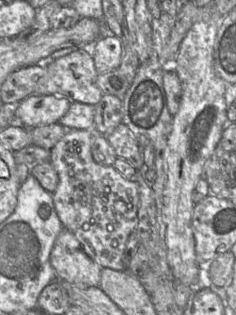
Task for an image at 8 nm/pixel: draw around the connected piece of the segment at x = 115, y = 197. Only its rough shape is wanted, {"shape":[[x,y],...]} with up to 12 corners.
{"shape":[[91,130],[50,149],[64,228],[126,270],[137,183],[92,157]]}

